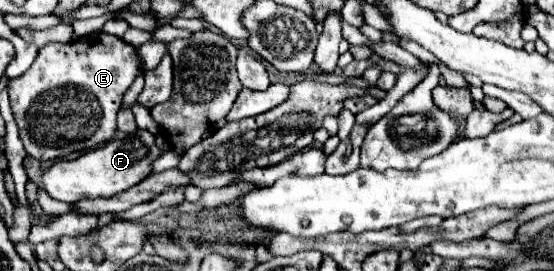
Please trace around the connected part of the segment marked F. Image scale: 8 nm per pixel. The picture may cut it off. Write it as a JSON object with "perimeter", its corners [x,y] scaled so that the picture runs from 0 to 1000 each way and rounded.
{"perimeter":[[[245,487],[227,509],[206,509],[155,568],[148,568],[137,590],[108,590],[79,627],[76,642],[76,686],[87,708],[90,731],[112,738],[112,745],[141,745],[152,731],[177,731],[177,723],[206,723],[213,708],[231,701],[235,686],[249,679],[256,657],[271,642],[271,613],[285,568],[296,554],[285,554],[278,539],[278,502],[271,487]]]}

